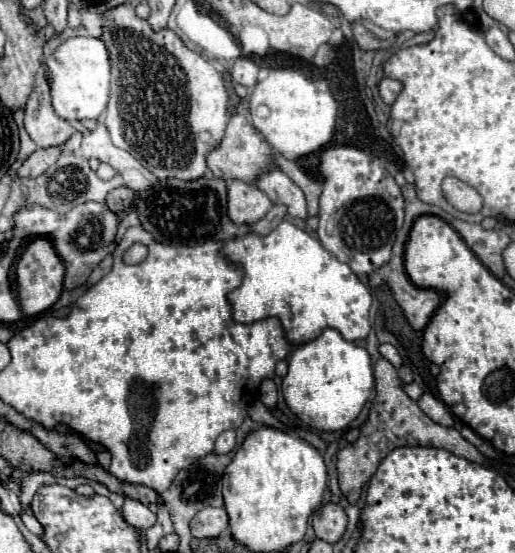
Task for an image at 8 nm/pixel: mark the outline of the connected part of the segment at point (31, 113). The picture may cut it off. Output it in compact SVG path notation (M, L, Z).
M43 73L37 75L35 89L25 105L25 129L39 147L61 145L75 133L73 125L55 115L49 97L49 85Z

